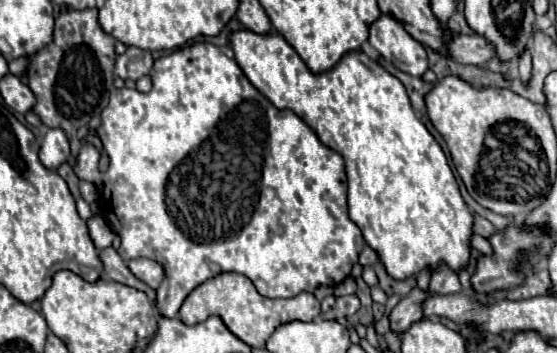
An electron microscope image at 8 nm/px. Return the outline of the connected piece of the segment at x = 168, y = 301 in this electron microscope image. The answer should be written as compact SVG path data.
M195 43L191 47L183 47L165 57L159 57L153 63L149 75L153 81L153 89L149 93L139 93L137 89L127 89L127 87L115 89L111 93L109 105L101 113L101 127L97 129L97 135L103 143L103 149L109 155L107 171L99 169L99 151L91 143L81 143L73 171L79 179L91 181L101 187L101 199L99 199L101 215L121 237L121 247L119 247L121 259L127 261L133 257L149 257L161 263L161 267L165 269L165 278L157 291L159 313L167 317L177 317L185 297L197 285L205 283L217 273L227 273L227 271L247 275L263 297L295 297L303 291L313 293L321 283L325 283L327 287L335 287L345 277L349 277L351 267L355 265L361 249L365 247L365 241L359 227L347 215L347 175L343 167L343 157L337 151L323 145L319 137L293 111L277 109L265 95L261 95L251 85L251 81L245 77L237 61L221 53L211 43Z

